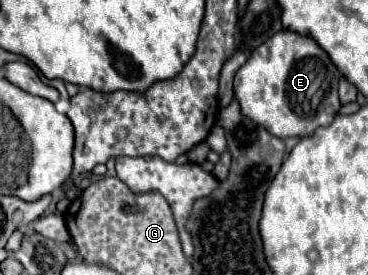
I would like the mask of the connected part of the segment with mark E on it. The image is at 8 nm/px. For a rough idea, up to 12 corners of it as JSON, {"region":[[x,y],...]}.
{"region":[[280,31],[234,77],[246,117],[310,137],[340,111],[340,71]]}

